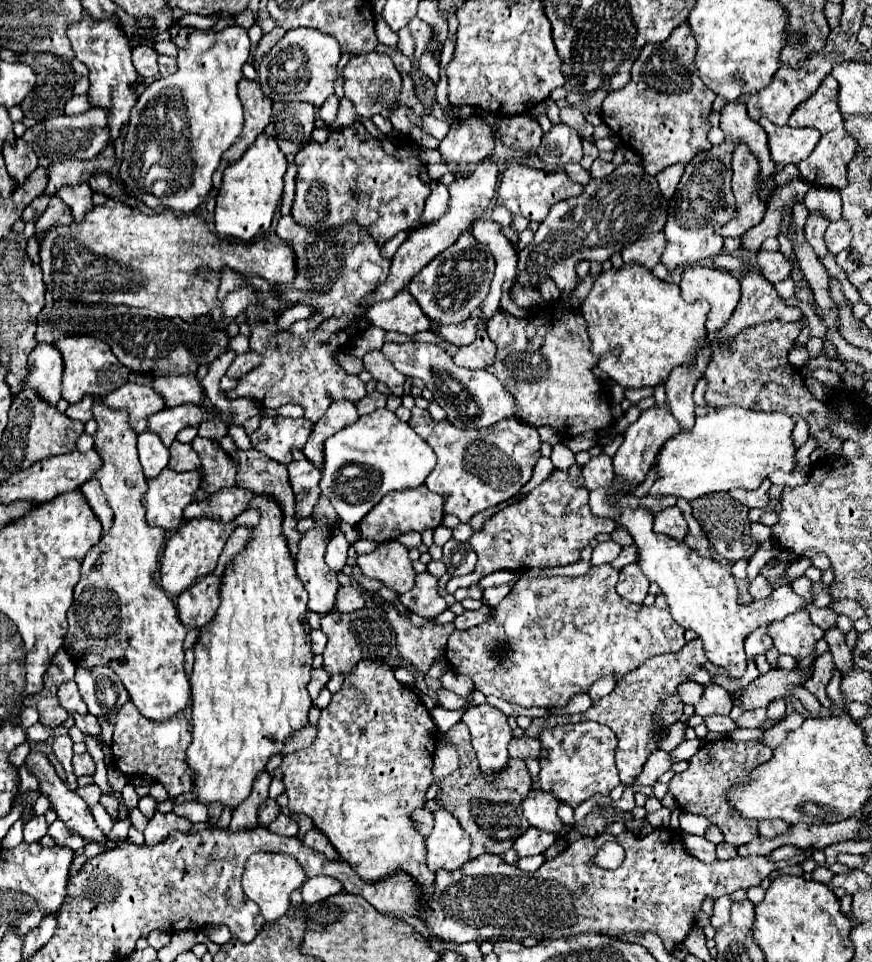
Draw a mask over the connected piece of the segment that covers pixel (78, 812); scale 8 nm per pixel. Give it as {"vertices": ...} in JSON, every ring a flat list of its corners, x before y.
{"vertices":[[31,752,27,756,25,764,37,776,39,790,49,796,59,820,63,820,69,830,77,832,87,842,95,842,95,844,103,846,105,850,109,850,107,836,95,824,95,818,93,818,87,802,65,786,65,782,57,776,55,768,49,764,47,756,41,752]]}

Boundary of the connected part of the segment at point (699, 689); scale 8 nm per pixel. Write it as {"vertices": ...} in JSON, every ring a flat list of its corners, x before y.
{"vertices":[[693,681,685,682,677,691,684,704,695,705,703,695,705,686]]}

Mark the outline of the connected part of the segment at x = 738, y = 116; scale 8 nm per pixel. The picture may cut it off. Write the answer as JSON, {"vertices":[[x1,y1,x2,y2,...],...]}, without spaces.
{"vertices":[[727,102,723,106,721,130,725,132,725,140,745,142,755,152,755,156,759,158,759,164,761,164,761,178,759,178,761,184,765,182,765,178,773,176,775,162,771,160,771,154,769,154,767,136,765,136,763,128,747,116,743,102]]}

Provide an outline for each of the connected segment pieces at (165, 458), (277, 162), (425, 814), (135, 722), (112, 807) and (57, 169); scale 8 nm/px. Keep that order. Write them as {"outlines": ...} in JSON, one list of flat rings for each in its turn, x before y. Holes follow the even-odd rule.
{"outlines":[[[153,432,139,434,139,460,143,464,145,478,155,478,161,474,161,470,169,462,169,450,163,446,163,442]],[[259,134,247,152,225,168,221,188,217,192,215,230,221,236,233,236,239,240,253,240,263,236,277,212,283,194,283,176,287,170,287,158,279,150,277,142,267,134]],[[425,808,425,810,421,810,421,812,415,812,413,820,415,820,417,830,423,832,425,836,431,832,431,828,433,828,433,812,431,812,431,810]],[[127,702,117,714,111,716,115,724,113,732,113,760,117,770,125,776,149,776,161,782,169,796,179,796,191,790,191,780,187,780,187,764,185,750,191,744,191,731,183,712,173,716,171,720,143,720,135,706],[189,732,189,734,187,734]],[[101,794,99,804,103,804,103,806,105,806,105,810,109,812,109,816,111,816,113,820,117,820,117,812,119,812,119,800,117,800,117,796,115,796,115,794]],[[67,158,63,162,55,162,49,168,49,182,45,192,53,194,57,192,63,184,81,184,89,178,85,178,89,174,89,162,87,160,79,160,79,158]]]}

